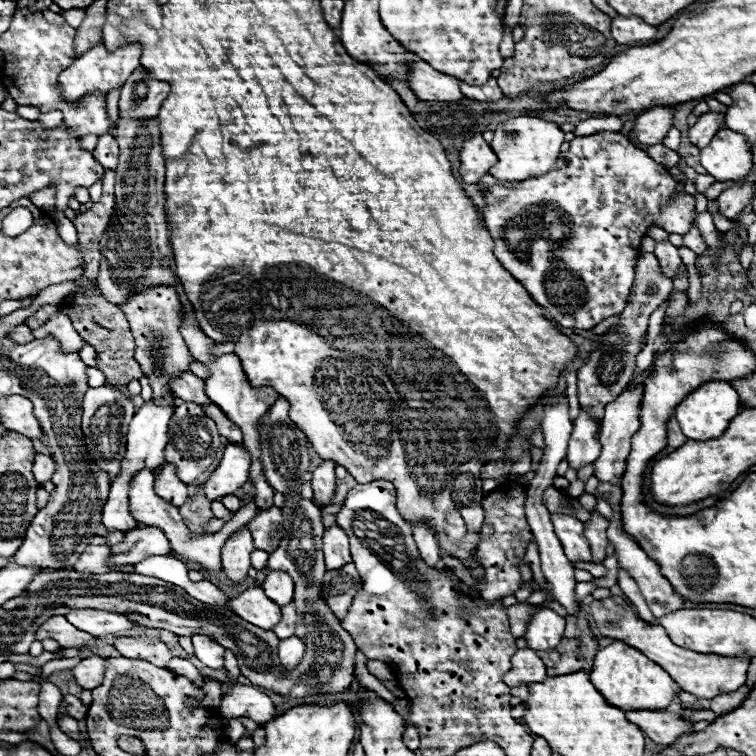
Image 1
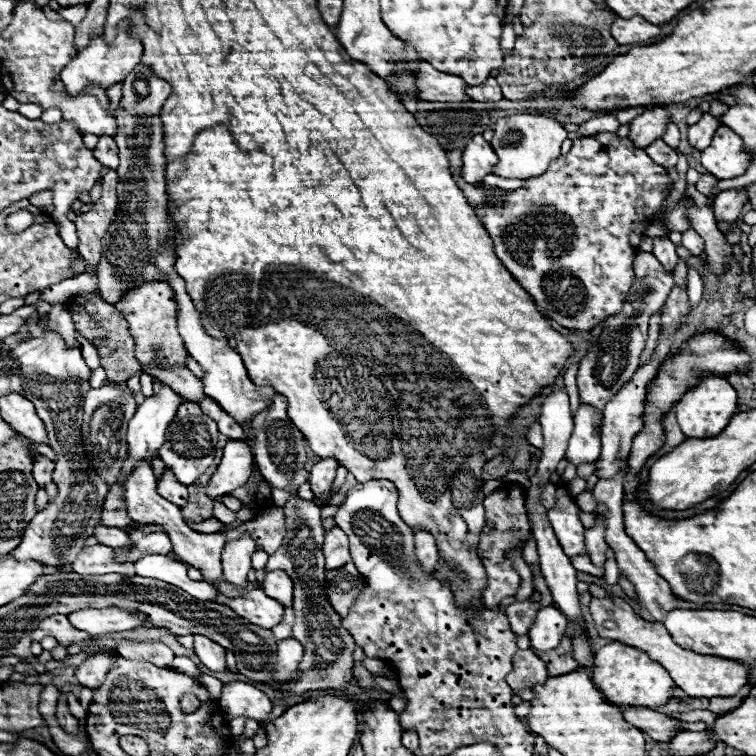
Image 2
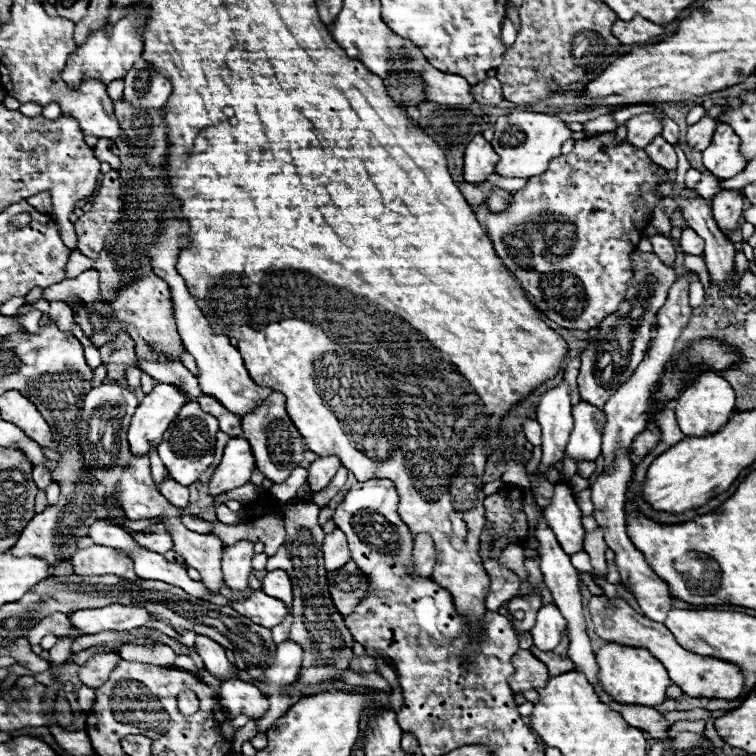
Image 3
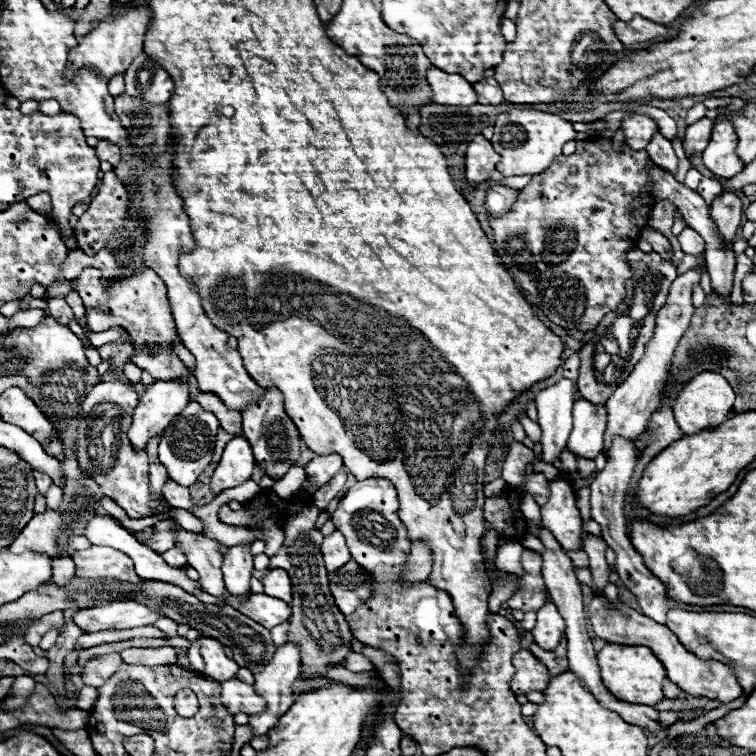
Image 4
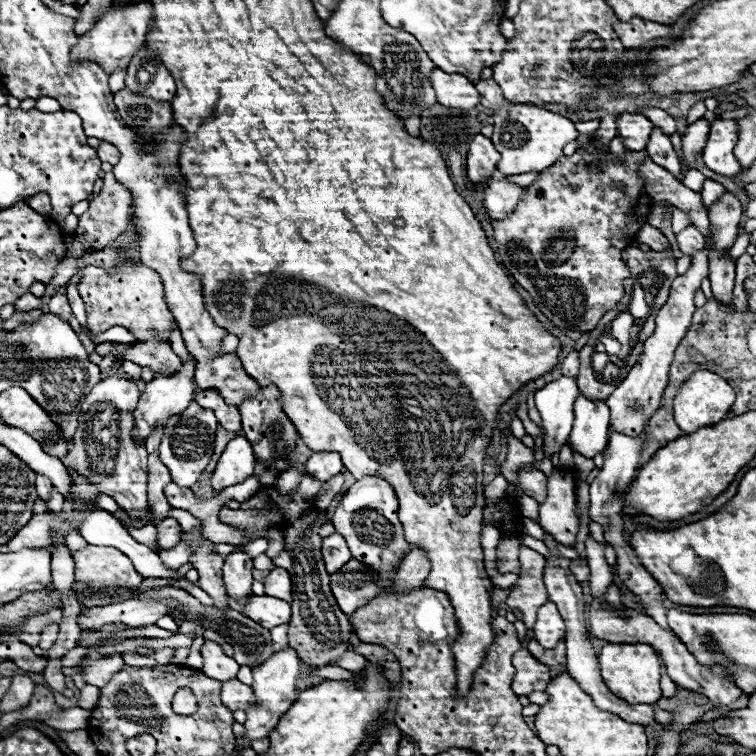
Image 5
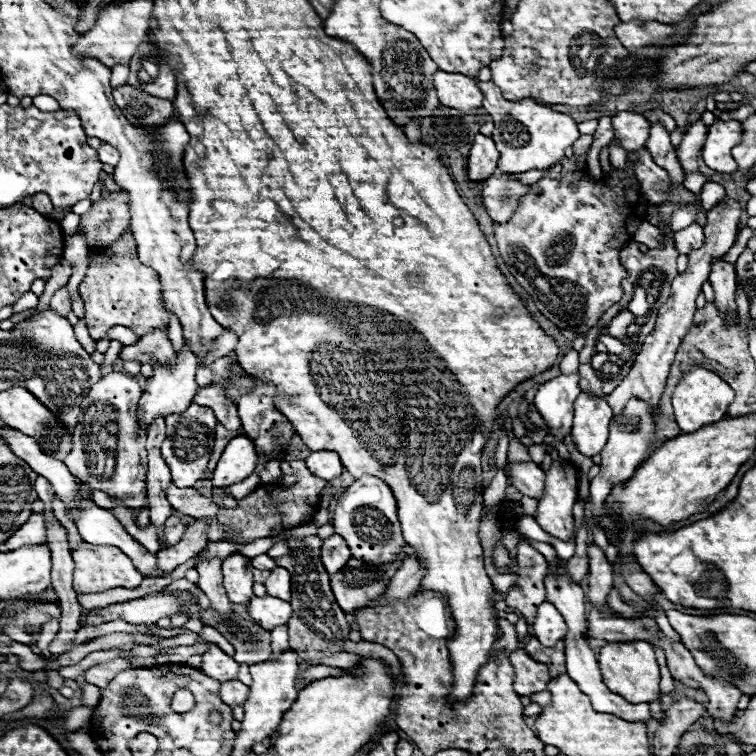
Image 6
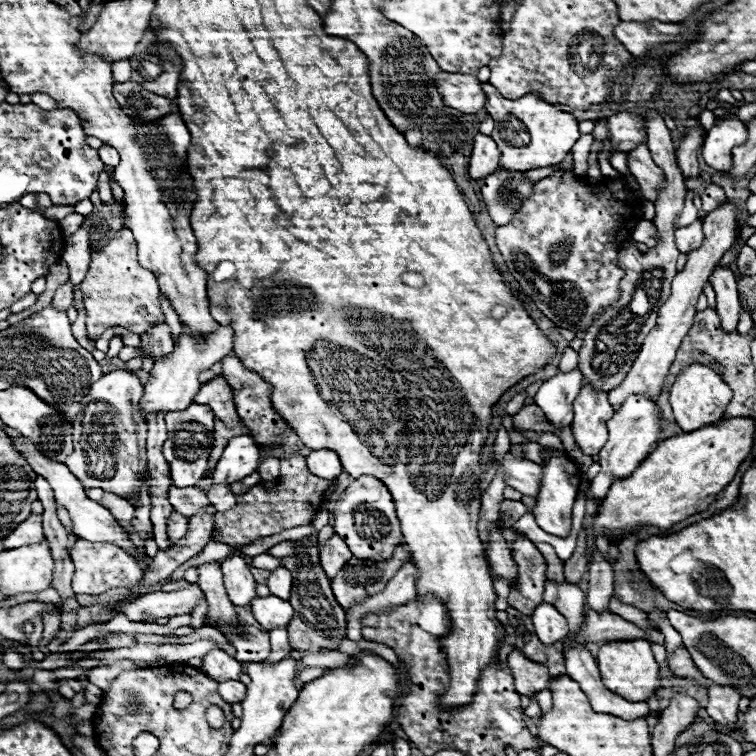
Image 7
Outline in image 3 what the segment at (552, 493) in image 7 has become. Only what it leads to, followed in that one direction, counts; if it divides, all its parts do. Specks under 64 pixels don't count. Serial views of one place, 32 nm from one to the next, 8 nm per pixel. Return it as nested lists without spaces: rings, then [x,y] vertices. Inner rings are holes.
[[[566,482],[554,484],[552,504],[544,508],[544,518],[554,530],[560,546],[566,554],[584,552],[584,528],[580,522],[580,508],[576,506],[574,494]]]

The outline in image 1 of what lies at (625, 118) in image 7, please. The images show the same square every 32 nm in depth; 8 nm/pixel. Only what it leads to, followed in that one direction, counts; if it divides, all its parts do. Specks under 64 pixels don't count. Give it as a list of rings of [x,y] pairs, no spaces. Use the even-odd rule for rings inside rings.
[[[652,108],[636,116],[636,128],[632,130],[638,142],[656,144],[662,142],[674,124],[674,108]]]

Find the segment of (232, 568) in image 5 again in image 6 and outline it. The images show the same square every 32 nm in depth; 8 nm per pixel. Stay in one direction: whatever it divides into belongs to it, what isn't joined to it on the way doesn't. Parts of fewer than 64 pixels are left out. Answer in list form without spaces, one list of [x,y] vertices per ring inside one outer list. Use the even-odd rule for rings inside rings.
[[[234,552],[228,558],[224,558],[224,564],[222,564],[224,588],[230,600],[236,604],[248,604],[248,600],[254,596],[252,592],[254,578],[250,568],[252,568],[250,558],[240,552]]]

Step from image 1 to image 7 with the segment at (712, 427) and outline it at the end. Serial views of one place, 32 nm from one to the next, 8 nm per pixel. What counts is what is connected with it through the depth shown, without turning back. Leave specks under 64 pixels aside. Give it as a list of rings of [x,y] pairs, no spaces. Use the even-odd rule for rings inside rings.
[[[692,364],[692,366],[684,368],[682,374],[676,378],[672,392],[670,392],[670,404],[674,408],[676,424],[684,432],[694,432],[702,426],[708,426],[708,424],[722,420],[724,410],[726,410],[730,400],[732,400],[730,386],[718,374],[714,374],[714,370],[710,370],[702,364]]]

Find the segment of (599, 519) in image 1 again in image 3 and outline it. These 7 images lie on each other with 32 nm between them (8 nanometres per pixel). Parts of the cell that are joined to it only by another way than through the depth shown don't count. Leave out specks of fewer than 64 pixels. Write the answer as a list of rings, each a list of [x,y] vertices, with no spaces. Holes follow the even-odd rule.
[[[596,528],[594,532],[586,532],[586,540],[584,540],[584,550],[588,552],[592,566],[596,568],[596,582],[602,584],[604,582],[604,574],[606,574],[606,542],[602,538],[602,528]]]

